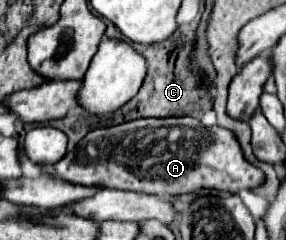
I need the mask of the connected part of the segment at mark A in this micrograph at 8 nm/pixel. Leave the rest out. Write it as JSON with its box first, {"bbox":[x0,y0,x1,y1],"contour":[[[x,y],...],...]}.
{"bbox":[41,116,265,198],"contour":[[[193,116],[137,118],[137,120],[123,122],[121,126],[95,128],[63,160],[59,160],[53,166],[41,166],[41,170],[83,186],[101,184],[105,188],[145,192],[145,194],[155,194],[161,198],[173,198],[179,194],[197,192],[199,188],[217,188],[221,192],[237,194],[239,190],[255,190],[265,182],[263,170],[245,160],[241,144],[231,130],[221,126],[207,128]]]}

